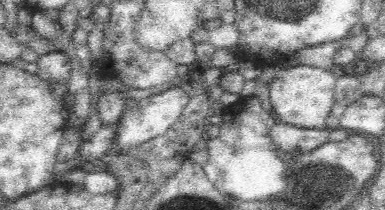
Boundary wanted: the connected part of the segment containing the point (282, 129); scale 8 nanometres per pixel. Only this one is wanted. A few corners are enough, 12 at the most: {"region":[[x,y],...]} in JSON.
{"region":[[279,121],[271,140],[289,155],[313,151],[329,141],[327,129]]}

